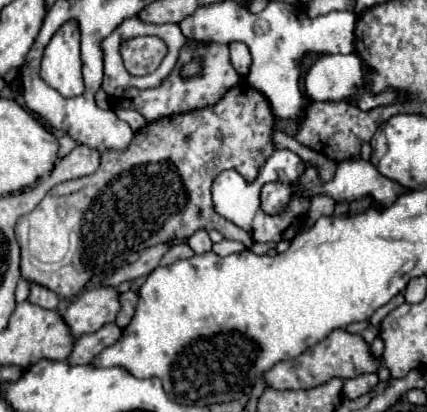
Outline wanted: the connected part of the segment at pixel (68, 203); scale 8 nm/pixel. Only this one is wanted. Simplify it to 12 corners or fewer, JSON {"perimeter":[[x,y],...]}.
{"perimeter":[[246,84],[160,118],[20,218],[21,276],[70,298],[252,182],[274,114]]}

